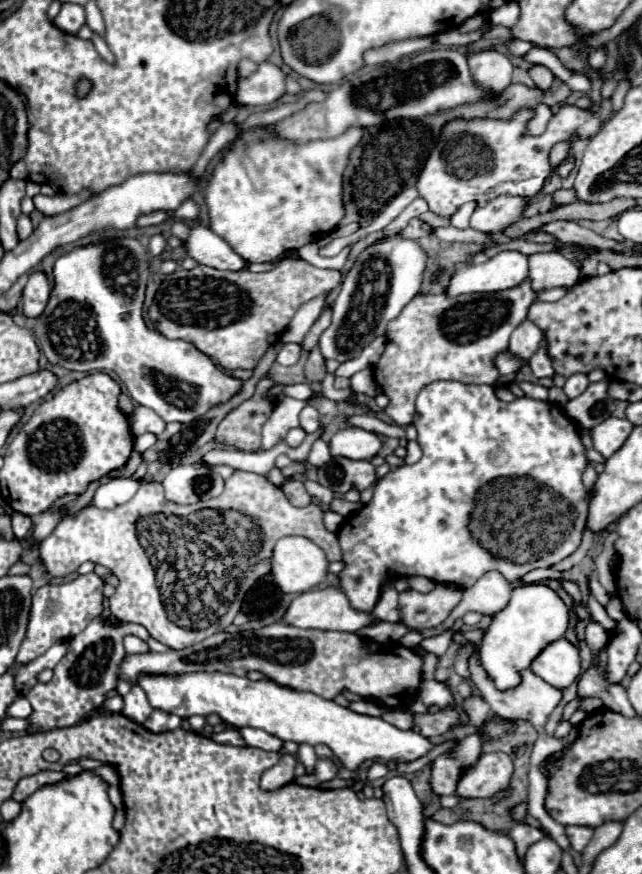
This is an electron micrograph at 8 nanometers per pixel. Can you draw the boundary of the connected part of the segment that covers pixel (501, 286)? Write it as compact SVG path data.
M499 252L485 264L459 266L451 278L449 296L471 292L501 292L519 286L529 276L529 258L521 252Z

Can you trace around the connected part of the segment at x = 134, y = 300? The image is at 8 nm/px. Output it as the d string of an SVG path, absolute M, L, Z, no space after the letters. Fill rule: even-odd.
M123 238L113 242L103 242L99 246L77 248L61 258L53 266L55 288L43 314L35 320L33 332L37 336L39 348L45 358L61 368L77 372L109 372L113 370L135 404L155 410L165 422L193 422L203 416L213 406L225 404L235 394L241 392L243 380L227 376L217 368L217 364L199 352L193 344L185 340L171 340L157 330L147 328L143 320L143 300L145 286L149 278L147 248L135 238Z

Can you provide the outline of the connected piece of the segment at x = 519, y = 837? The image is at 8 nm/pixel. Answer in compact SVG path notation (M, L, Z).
M519 824L519 826L515 826L515 828L509 832L509 836L515 840L515 846L517 846L517 854L519 854L519 858L523 858L525 850L527 850L531 844L539 842L539 840L545 836L545 832L541 832L541 830L535 828L535 826Z

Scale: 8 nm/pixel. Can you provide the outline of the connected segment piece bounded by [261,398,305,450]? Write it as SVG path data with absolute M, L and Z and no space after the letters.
M285 398L279 402L271 416L263 424L263 450L273 448L281 440L285 440L287 432L295 426L299 426L299 412L305 408L305 400L295 400L295 398Z

